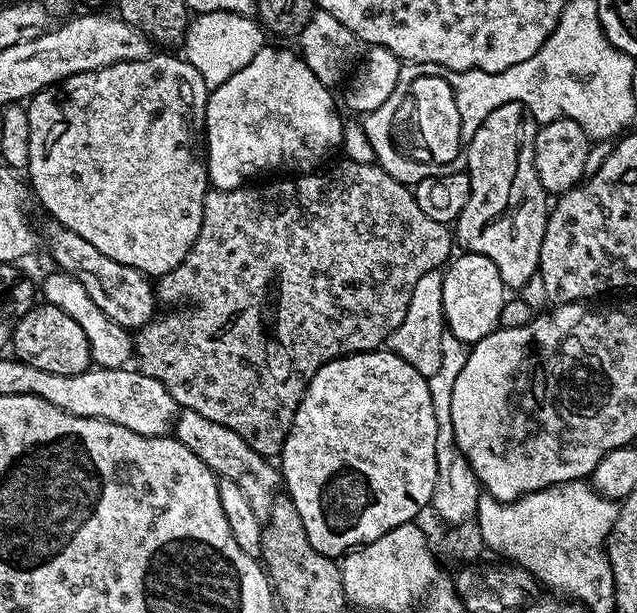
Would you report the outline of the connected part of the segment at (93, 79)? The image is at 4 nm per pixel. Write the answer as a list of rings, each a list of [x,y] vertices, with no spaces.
[[[157,52],[138,61],[115,63],[99,71],[87,71],[69,77],[60,84],[52,85],[35,94],[27,105],[30,119],[30,159],[27,175],[33,184],[34,195],[49,212],[48,216],[63,227],[75,231],[75,235],[83,235],[83,239],[87,239],[91,247],[103,251],[107,259],[115,259],[115,263],[135,267],[150,279],[159,279],[165,273],[182,265],[187,259],[199,235],[199,227],[203,223],[205,195],[211,188],[209,170],[205,168],[203,153],[199,148],[199,130],[205,124],[205,108],[211,90],[207,87],[207,83],[203,83],[203,75],[199,75],[199,71],[195,71],[195,67],[191,67],[191,63],[185,60],[184,56],[168,57],[165,54],[168,52]]]

